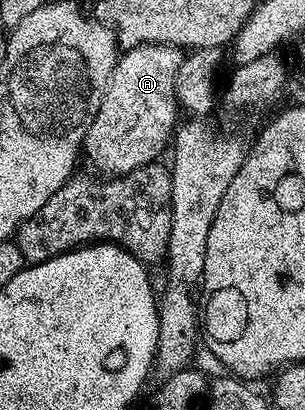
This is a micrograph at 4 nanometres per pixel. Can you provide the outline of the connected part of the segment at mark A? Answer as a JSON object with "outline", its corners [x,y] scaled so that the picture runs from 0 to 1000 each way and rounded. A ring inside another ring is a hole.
{"outline":[[[456,110],[449,120],[423,120],[384,146],[367,166],[367,188],[354,195],[354,220],[341,227],[334,261],[321,261],[321,280],[295,300],[289,324],[275,334],[272,380],[315,415],[341,427],[403,432],[472,402],[502,400],[525,371],[554,361],[580,312],[577,276],[577,176],[597,146],[593,122],[570,110]]]}

